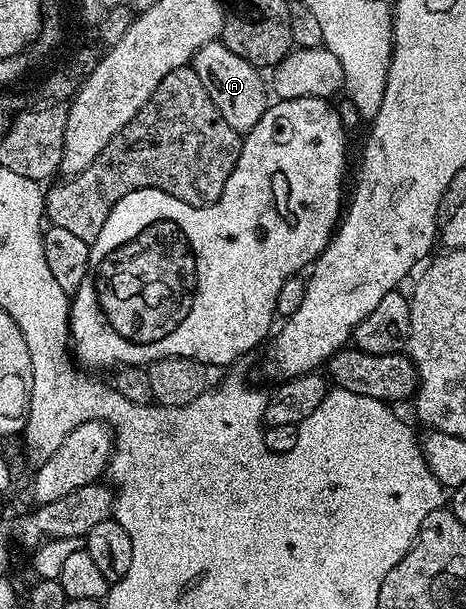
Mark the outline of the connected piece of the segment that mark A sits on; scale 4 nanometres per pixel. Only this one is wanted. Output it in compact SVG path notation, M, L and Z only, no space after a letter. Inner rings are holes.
M220 40L206 43L195 53L190 65L200 82L208 91L220 116L238 133L245 134L259 123L261 116L270 105L270 92L260 76L261 71L253 62L248 62L232 52Z

